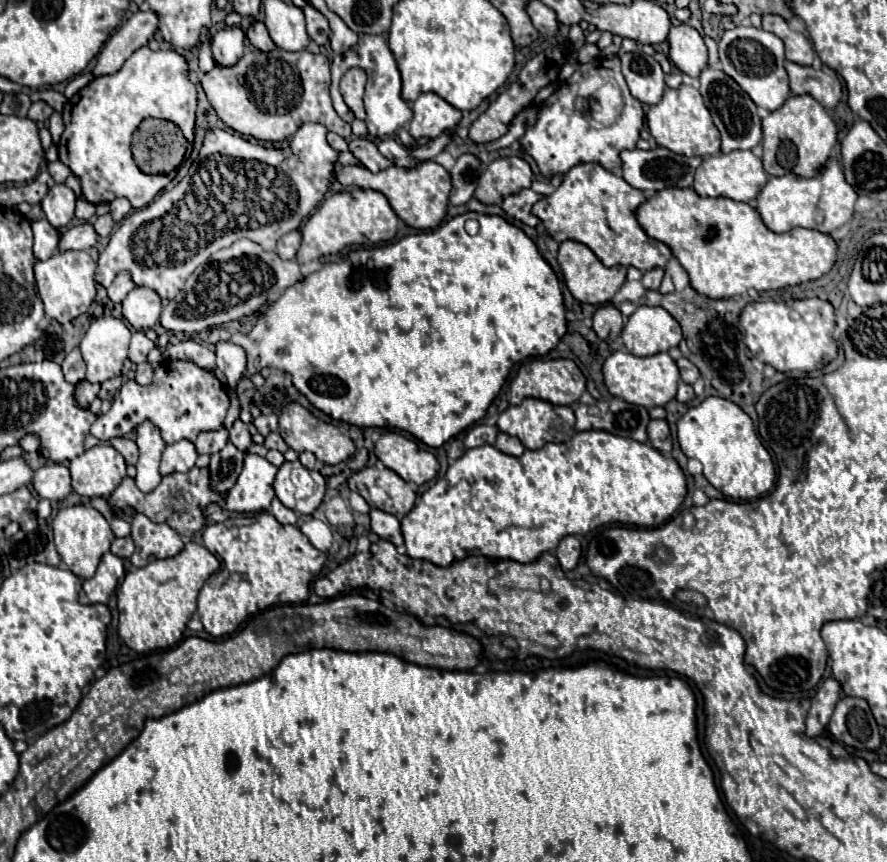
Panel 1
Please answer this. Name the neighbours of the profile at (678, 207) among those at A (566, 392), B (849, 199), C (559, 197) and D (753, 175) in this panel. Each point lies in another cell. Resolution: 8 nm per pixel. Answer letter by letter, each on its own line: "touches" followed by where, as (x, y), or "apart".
A: apart
B: touches (787, 231)
C: touches (647, 233)
D: touches (720, 196)

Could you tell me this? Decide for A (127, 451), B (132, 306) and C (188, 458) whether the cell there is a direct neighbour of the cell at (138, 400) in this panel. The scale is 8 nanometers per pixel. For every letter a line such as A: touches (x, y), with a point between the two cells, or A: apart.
A: touches (114, 436)
B: apart
C: touches (180, 440)

